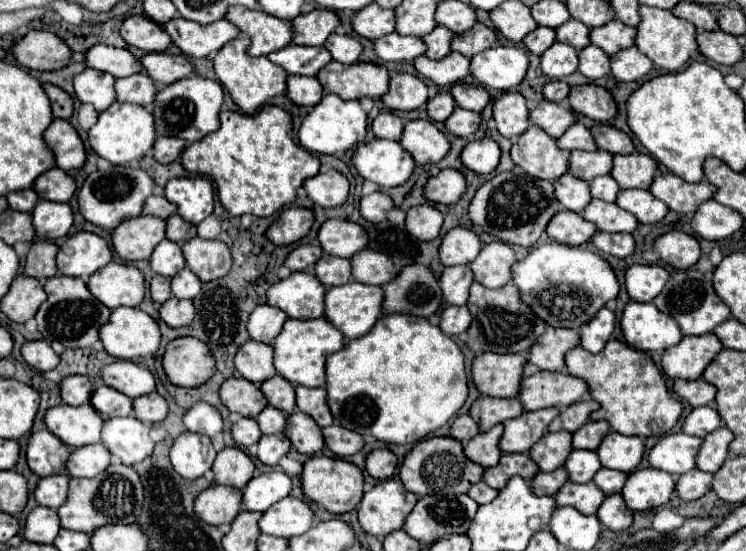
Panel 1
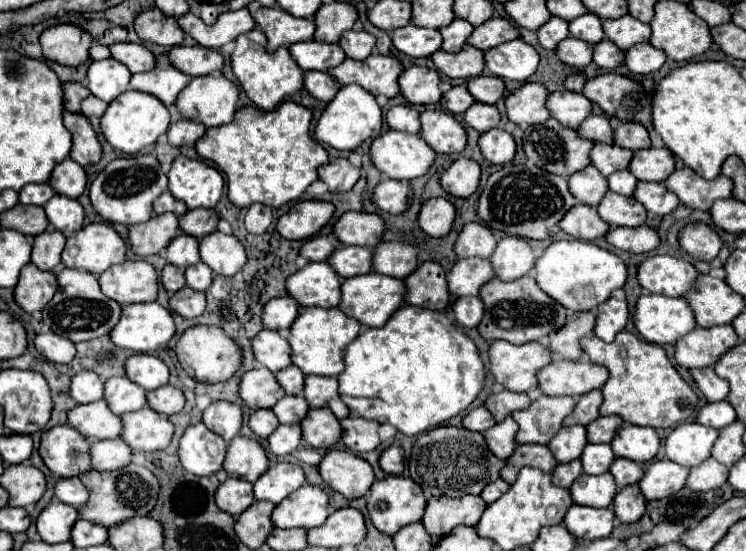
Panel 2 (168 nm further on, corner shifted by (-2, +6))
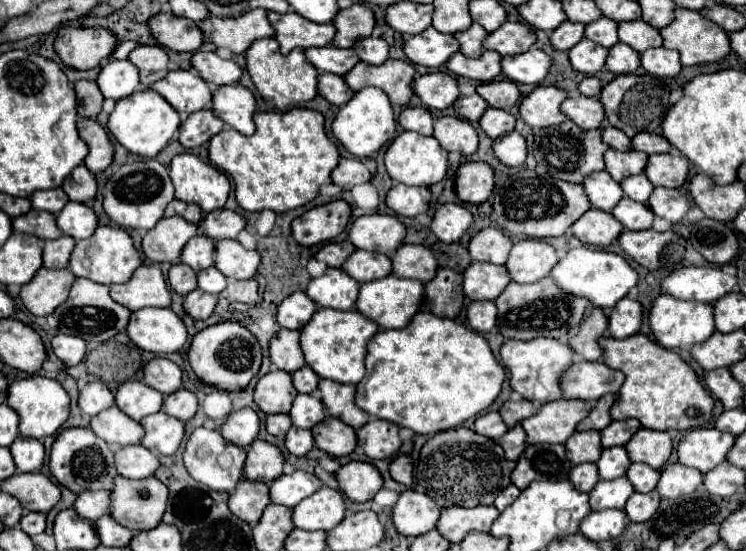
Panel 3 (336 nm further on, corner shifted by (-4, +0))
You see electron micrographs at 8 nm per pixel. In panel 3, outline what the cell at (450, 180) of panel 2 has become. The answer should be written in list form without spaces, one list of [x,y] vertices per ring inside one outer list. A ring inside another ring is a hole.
[[[483,161],[463,163],[457,171],[457,195],[467,203],[485,203],[493,193],[493,167]]]

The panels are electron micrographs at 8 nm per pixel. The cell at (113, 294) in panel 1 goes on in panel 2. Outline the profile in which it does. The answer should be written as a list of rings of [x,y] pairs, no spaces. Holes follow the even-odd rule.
[[[145,259],[125,261],[123,265],[113,265],[107,269],[107,273],[101,273],[99,287],[103,295],[117,301],[119,305],[155,301],[157,273]]]

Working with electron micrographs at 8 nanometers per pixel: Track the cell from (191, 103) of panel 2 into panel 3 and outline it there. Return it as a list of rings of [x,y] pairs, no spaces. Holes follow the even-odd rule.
[[[235,83],[235,85],[223,85],[215,89],[211,109],[229,127],[241,131],[243,135],[253,135],[255,131],[253,115],[257,109],[257,101],[255,101],[255,95],[247,87]]]

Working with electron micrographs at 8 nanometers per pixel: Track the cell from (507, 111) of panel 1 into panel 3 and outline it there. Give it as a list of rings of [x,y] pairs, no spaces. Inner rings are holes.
[[[535,87],[521,103],[521,117],[531,127],[551,127],[561,125],[565,115],[561,113],[561,103],[567,99],[567,91],[557,87]]]

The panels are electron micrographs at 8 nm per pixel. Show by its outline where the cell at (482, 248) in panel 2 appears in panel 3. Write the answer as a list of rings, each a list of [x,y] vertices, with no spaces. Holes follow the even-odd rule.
[[[483,229],[469,243],[469,255],[473,261],[489,261],[495,265],[505,265],[513,241],[499,229]]]

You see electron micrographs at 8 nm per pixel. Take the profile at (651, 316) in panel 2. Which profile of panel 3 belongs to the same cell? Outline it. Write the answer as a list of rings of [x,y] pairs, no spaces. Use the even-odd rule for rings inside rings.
[[[659,295],[649,313],[649,325],[655,339],[665,349],[691,349],[691,345],[707,341],[715,333],[713,305],[685,299],[673,299],[673,295]]]

